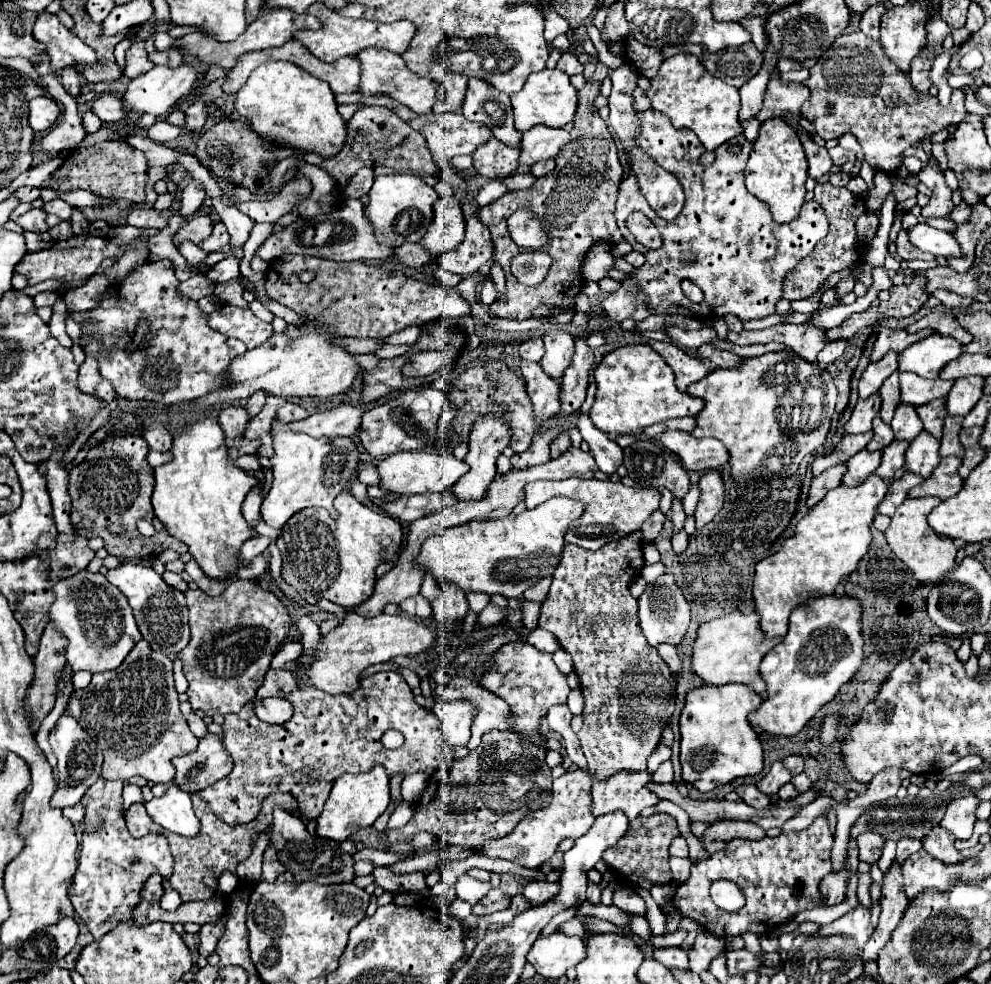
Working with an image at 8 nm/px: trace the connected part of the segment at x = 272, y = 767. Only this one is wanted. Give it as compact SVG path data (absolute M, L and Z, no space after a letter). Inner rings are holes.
M300 664L298 672L286 672L286 670L270 670L264 676L262 686L256 692L256 698L236 714L226 714L224 718L224 746L228 748L234 768L232 774L218 780L204 792L198 792L202 800L208 800L216 816L220 816L226 824L246 824L252 822L260 812L260 796L268 796L274 792L288 792L298 800L298 812L304 820L314 820L320 816L322 806L330 794L330 788L334 780L346 772L368 772L372 764L380 762L386 766L388 774L396 772L426 772L434 774L442 762L440 762L440 722L436 720L436 714L430 710L424 710L414 702L414 694L410 686L404 682L404 678L398 672L378 672L366 680L360 682L360 686L350 694L328 694L324 690L318 690L308 680L308 666ZM278 696L290 700L294 714L284 724L268 724L258 720L254 714L256 700ZM390 728L396 728L404 734L404 744L398 750L388 750L382 746L382 734Z

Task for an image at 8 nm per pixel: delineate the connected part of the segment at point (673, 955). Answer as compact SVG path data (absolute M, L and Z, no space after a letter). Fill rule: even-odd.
M680 946L654 948L654 960L662 962L664 966L670 966L670 968L686 968L688 966L688 956Z

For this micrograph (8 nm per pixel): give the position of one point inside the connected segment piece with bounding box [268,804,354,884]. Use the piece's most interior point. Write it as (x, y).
(308, 857)

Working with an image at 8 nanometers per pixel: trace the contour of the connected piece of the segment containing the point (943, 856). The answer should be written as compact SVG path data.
M932 828L930 830L930 834L928 836L924 836L922 838L922 846L924 846L924 850L930 854L930 856L934 856L934 858L938 858L938 860L942 860L942 862L948 862L948 864L954 864L954 862L960 862L964 856L954 848L954 836L952 834L948 834L944 828Z

